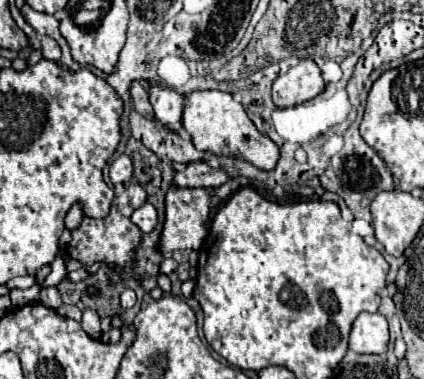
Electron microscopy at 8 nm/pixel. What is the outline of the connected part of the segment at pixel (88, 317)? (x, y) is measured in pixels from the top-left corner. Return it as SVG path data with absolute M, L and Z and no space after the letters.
M84 309L82 311L82 329L92 339L100 339L100 335L102 335L102 331L100 331L100 315L94 309Z

